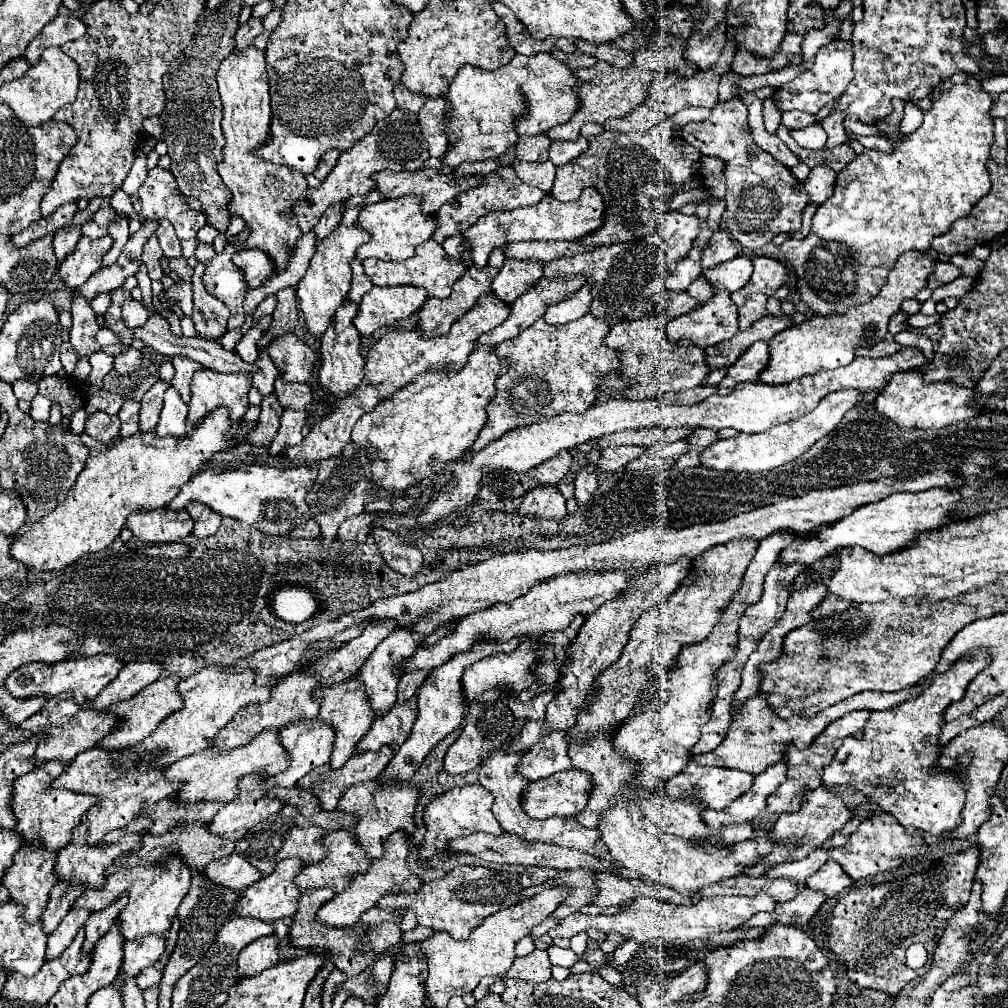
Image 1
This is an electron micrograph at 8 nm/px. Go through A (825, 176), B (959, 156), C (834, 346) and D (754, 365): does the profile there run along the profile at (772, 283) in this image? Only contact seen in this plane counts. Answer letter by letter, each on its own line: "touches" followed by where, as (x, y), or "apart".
A: apart
B: touches (786, 264)
C: apart
D: apart

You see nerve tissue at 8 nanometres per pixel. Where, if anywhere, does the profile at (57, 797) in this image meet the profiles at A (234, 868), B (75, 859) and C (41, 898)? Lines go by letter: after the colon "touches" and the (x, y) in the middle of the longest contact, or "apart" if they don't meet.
A: apart
B: touches (71, 835)
C: touches (42, 844)

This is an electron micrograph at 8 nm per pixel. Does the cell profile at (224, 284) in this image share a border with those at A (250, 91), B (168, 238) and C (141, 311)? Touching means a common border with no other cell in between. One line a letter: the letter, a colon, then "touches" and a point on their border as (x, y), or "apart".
A: touches (247, 236)
B: apart
C: apart

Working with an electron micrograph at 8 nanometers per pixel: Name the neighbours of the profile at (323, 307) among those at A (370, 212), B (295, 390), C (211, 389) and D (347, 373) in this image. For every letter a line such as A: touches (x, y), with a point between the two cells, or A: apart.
A: touches (363, 243)
B: apart
C: apart
D: touches (332, 317)

